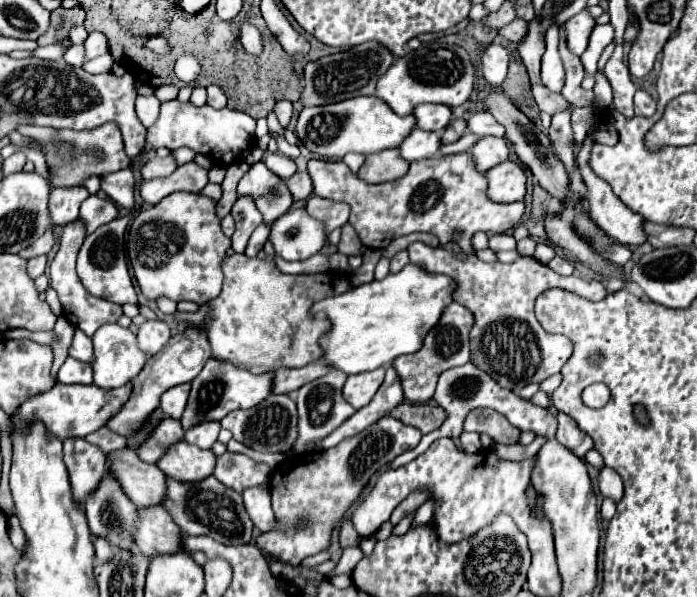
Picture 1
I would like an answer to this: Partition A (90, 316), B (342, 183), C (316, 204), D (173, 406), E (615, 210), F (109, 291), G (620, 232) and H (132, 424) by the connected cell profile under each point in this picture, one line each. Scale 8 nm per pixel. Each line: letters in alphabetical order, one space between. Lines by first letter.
A
B
C
D
E G
F
H

